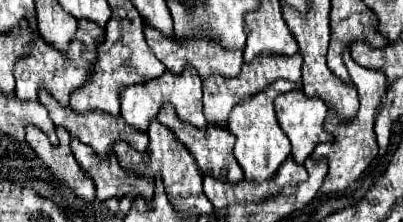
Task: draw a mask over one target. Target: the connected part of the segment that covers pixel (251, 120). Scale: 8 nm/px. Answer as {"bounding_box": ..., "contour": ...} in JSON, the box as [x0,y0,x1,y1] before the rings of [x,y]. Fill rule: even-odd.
{"bounding_box":[229,79,295,181],"contour":[[[277,79],[277,83],[271,83],[271,87],[259,91],[257,95],[251,95],[249,99],[245,99],[233,107],[233,111],[229,115],[229,129],[237,137],[235,159],[239,161],[247,181],[271,179],[275,175],[275,171],[279,169],[279,165],[289,157],[291,143],[277,123],[273,101],[277,95],[293,91],[293,89],[295,89],[295,83],[291,83],[287,79]]]}

